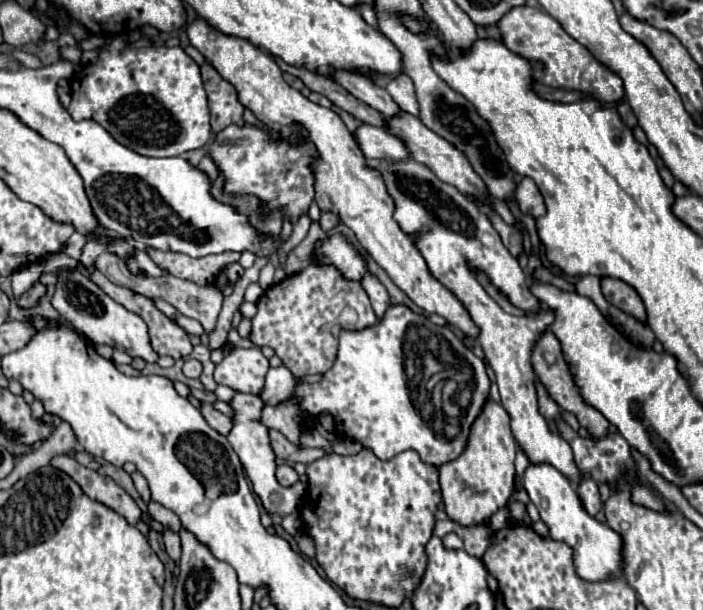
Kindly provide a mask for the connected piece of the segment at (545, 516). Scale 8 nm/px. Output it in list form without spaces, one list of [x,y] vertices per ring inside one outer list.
[[[529,463],[529,467],[523,473],[523,487],[537,507],[541,519],[547,523],[551,539],[563,541],[569,547],[573,547],[575,553],[575,567],[577,575],[587,581],[601,581],[607,577],[615,577],[621,573],[621,535],[615,533],[609,525],[595,521],[581,505],[575,489],[569,485],[569,481],[547,463]]]

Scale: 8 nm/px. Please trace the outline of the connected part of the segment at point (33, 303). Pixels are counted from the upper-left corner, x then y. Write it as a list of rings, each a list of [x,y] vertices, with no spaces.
[[[37,283],[37,285],[33,285],[33,289],[31,289],[31,291],[27,291],[27,293],[25,293],[25,295],[19,299],[19,307],[23,307],[23,309],[37,307],[39,299],[41,299],[45,293],[47,293],[47,287],[45,287],[43,283]]]

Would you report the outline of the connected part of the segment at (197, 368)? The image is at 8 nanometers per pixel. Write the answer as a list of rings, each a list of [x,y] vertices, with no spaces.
[[[187,359],[185,365],[183,365],[183,375],[191,377],[191,379],[199,379],[199,375],[201,375],[201,363],[195,361],[195,359]]]

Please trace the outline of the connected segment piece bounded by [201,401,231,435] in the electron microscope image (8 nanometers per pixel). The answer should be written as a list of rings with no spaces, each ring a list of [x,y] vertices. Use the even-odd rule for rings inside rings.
[[[201,401],[201,415],[205,417],[205,421],[215,429],[219,431],[221,435],[227,435],[231,431],[231,419],[227,415],[223,415],[221,411],[217,411],[213,407],[213,403],[207,403],[207,401]]]

